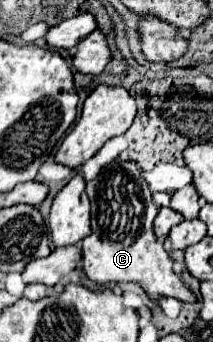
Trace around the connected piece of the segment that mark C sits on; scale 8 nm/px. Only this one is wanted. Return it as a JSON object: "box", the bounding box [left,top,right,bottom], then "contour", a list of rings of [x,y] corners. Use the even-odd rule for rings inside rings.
{"box":[82,161,196,303],"contour":[[[132,161],[108,163],[94,181],[86,183],[86,193],[88,193],[90,203],[92,203],[92,233],[82,241],[82,261],[84,261],[84,273],[88,275],[88,279],[98,283],[98,285],[104,285],[108,281],[112,281],[112,283],[134,281],[146,291],[146,295],[154,303],[158,303],[162,297],[174,297],[178,301],[196,303],[194,293],[174,273],[174,269],[172,269],[174,259],[162,247],[162,243],[158,243],[158,239],[154,235],[152,221],[156,217],[156,205],[152,203],[152,193],[150,193],[148,185],[142,177],[140,167]]]}

